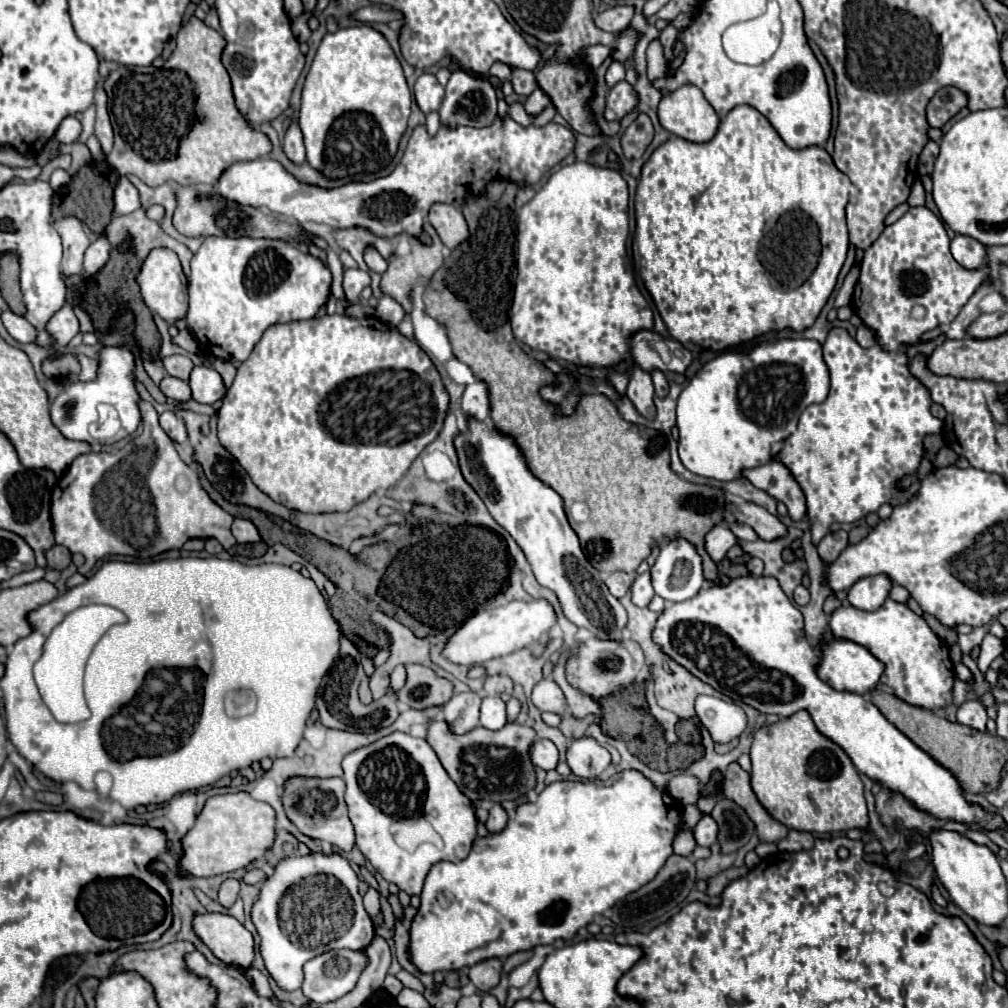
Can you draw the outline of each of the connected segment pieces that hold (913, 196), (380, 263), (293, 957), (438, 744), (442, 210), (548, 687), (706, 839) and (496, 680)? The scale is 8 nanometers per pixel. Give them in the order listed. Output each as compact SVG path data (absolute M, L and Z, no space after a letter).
M916 183L916 185L912 187L912 193L910 193L910 197L908 197L908 203L910 203L910 207L914 207L914 205L924 205L924 201L926 201L924 187L922 187L922 183Z
M368 245L368 247L366 247L366 251L364 251L364 261L366 261L366 265L368 265L372 271L376 271L376 273L384 273L384 271L386 271L386 259L376 251L374 245Z
M308 853L294 855L282 859L270 877L266 877L260 885L260 895L252 905L250 917L260 937L260 955L276 985L284 991L296 991L302 985L302 965L326 951L332 949L352 949L362 951L374 939L374 923L362 907L362 897L358 893L358 875L350 867L350 863L338 855L324 853Z
M444 721L432 723L428 729L428 743L430 747L436 751L442 767L446 769L446 773L452 777L452 781L458 785L458 789L462 789L462 793L470 799L482 799L482 801L496 801L502 803L506 799L518 799L522 795L526 795L528 789L532 789L536 785L536 771L532 761L528 761L528 745L534 741L536 731L532 727L520 725L520 723L506 723L502 729L498 731L490 731L484 727L476 727L464 735L454 735L450 733L448 725Z
M434 203L430 207L428 213L428 221L430 225L436 229L436 233L440 235L442 243L448 249L454 249L460 241L464 241L468 237L468 227L466 227L466 219L460 213L458 207L454 205L446 205L446 203Z
M552 677L542 679L534 691L532 691L532 703L540 709L540 711L552 711L558 713L560 717L568 715L568 703L566 697L562 693L562 689L558 687L558 683Z
M702 815L702 819L696 823L696 827L692 829L692 835L696 839L696 845L708 847L712 843L716 843L716 835L718 835L718 825L710 815Z
M488 675L484 683L484 691L488 695L500 695L500 693L512 693L512 679L506 675Z

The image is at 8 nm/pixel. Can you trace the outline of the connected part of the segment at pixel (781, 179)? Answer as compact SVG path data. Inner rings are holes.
M748 105L734 107L720 121L718 133L708 143L690 143L680 137L672 137L666 143L662 143L642 167L642 177L634 199L636 229L632 248L635 273L646 285L648 293L652 295L668 333L690 351L692 347L724 351L724 349L736 349L738 345L748 343L770 331L782 331L786 327L790 327L792 331L804 331L806 327L812 327L822 307L826 305L830 293L834 291L838 273L847 256L848 231L846 231L844 209L850 199L850 193L852 193L852 183L848 181L846 175L842 175L836 169L832 157L824 151L824 147L790 149L780 139L776 129L768 123L768 119Z

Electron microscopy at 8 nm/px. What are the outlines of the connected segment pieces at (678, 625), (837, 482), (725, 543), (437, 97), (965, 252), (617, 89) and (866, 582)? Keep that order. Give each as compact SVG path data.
M746 575L732 579L728 585L704 585L692 599L682 603L668 603L660 613L656 627L652 629L652 641L662 649L664 655L736 703L746 703L760 713L776 713L780 717L792 717L800 709L808 711L816 729L840 745L860 773L880 781L894 791L904 793L918 809L924 809L938 819L980 823L986 829L1004 827L1000 815L988 815L980 807L970 805L962 797L962 789L954 775L920 747L916 747L906 735L902 735L868 699L850 691L836 691L818 679L818 655L804 635L802 613L790 603L774 577Z
M830 329L822 349L830 373L828 397L802 413L798 431L784 441L784 447L778 453L778 461L790 469L806 497L806 515L816 545L830 531L832 523L854 523L868 513L878 511L884 503L898 505L914 495L918 481L914 481L908 491L898 491L896 481L904 475L916 475L924 453L922 439L928 433L942 431L942 421L930 413L930 393L926 393L926 387L920 381L910 377L908 359L902 351L890 353L878 345L862 349L844 329Z
M714 525L714 527L706 533L704 541L706 541L706 551L708 551L708 555L712 557L712 561L720 563L720 561L726 557L726 551L736 543L736 537L734 537L734 533L732 533L728 527L724 527L724 525Z
M424 73L418 77L418 81L414 85L414 97L416 97L416 103L422 113L438 111L444 101L444 87L436 81L434 75Z
M956 235L950 243L950 251L954 259L966 267L966 269L978 269L988 253L988 247L982 245L980 241L968 237L968 235Z
M620 81L608 91L604 119L606 121L620 121L628 111L632 111L636 107L636 103L638 103L638 99L632 91L632 85L628 85L626 81Z
M886 575L864 577L848 589L848 603L862 611L876 611L880 609L882 601L888 597L890 587L892 581Z

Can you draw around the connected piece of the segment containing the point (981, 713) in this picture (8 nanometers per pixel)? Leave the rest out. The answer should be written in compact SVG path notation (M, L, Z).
M970 701L970 703L964 703L958 711L958 721L962 725L968 725L980 733L986 733L986 721L988 721L988 715L986 715L986 709L976 703L976 701Z

